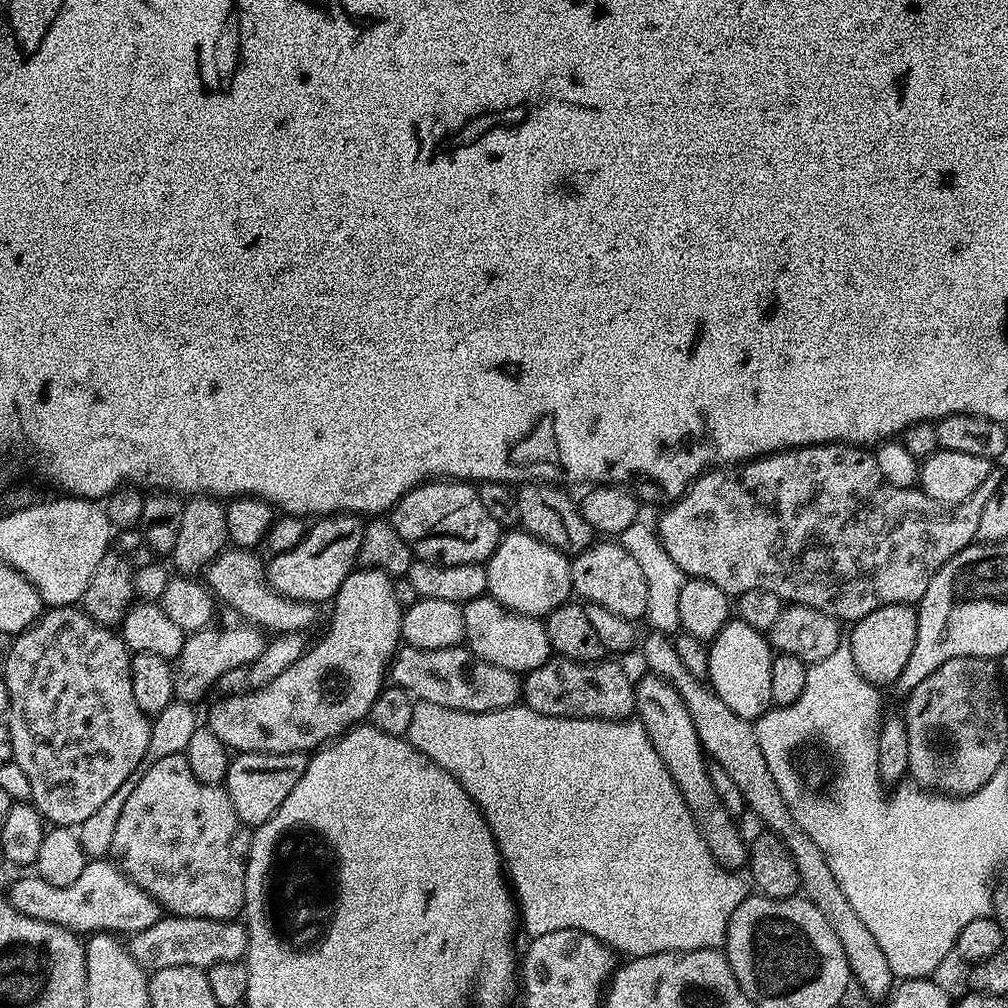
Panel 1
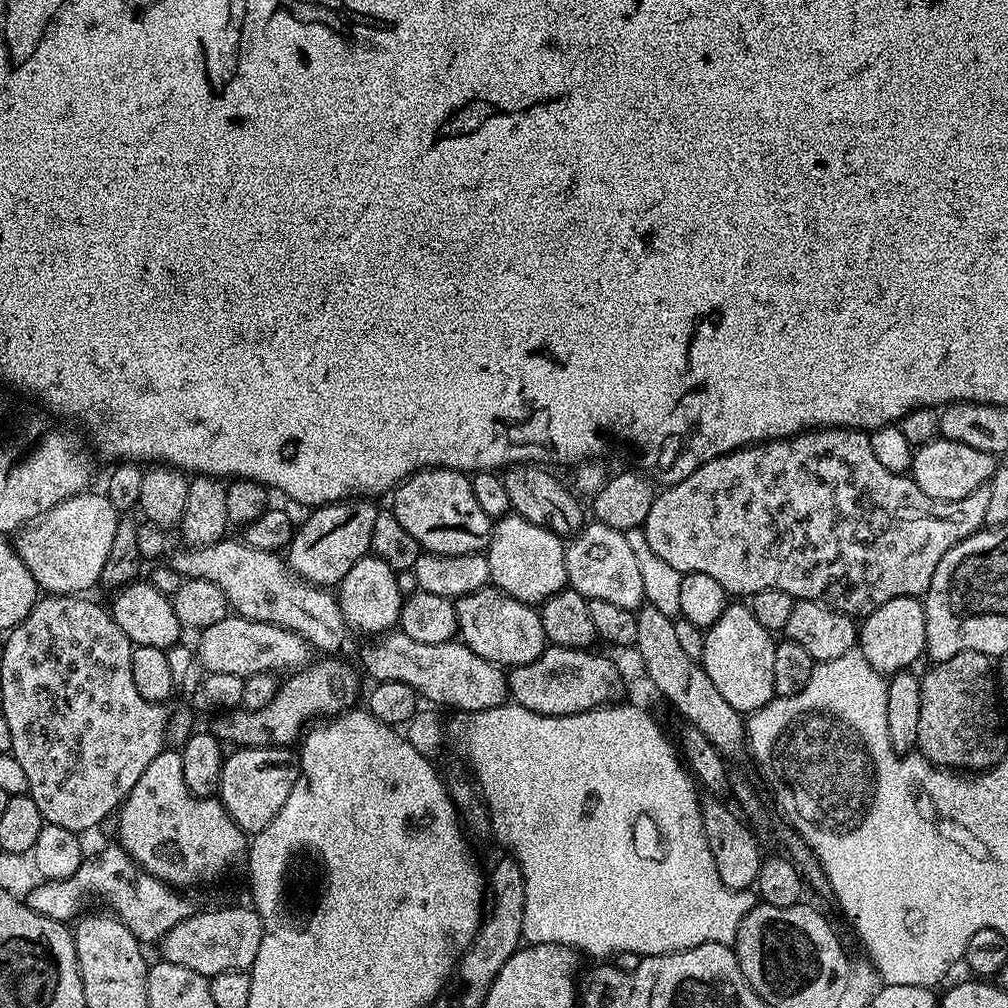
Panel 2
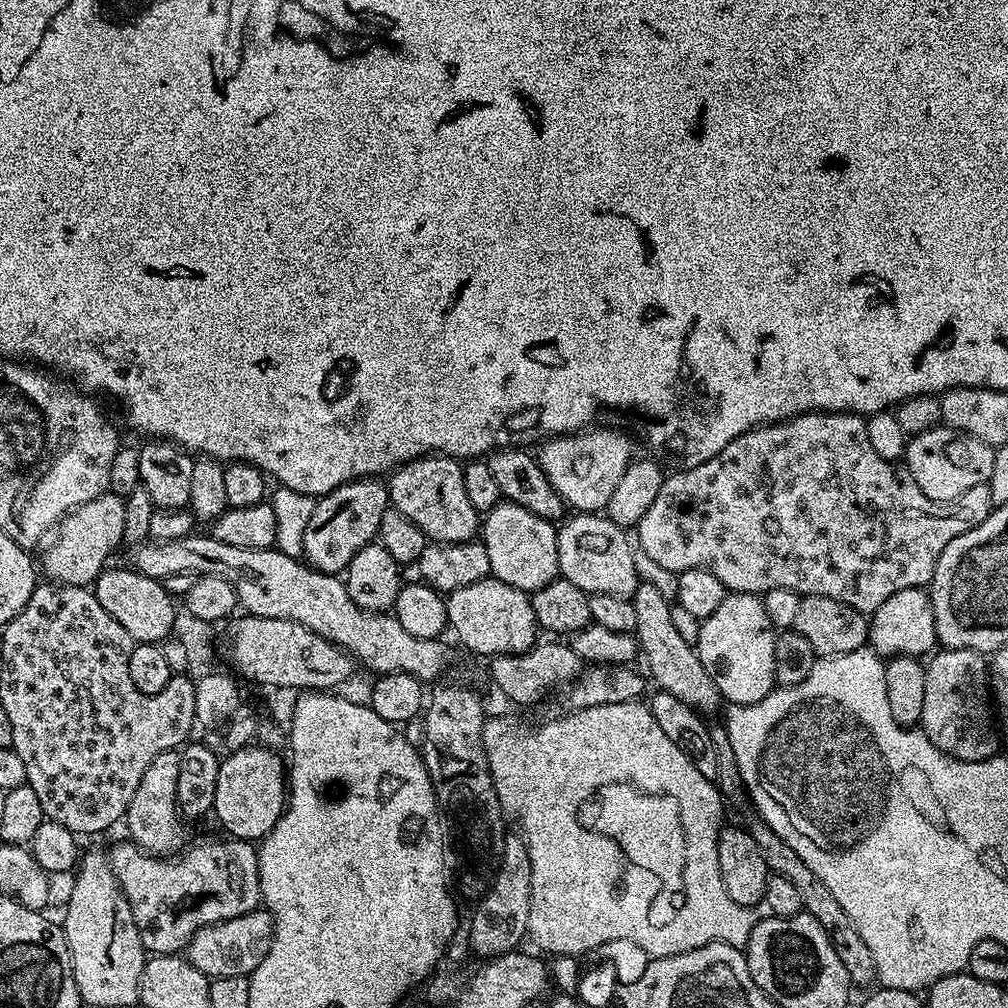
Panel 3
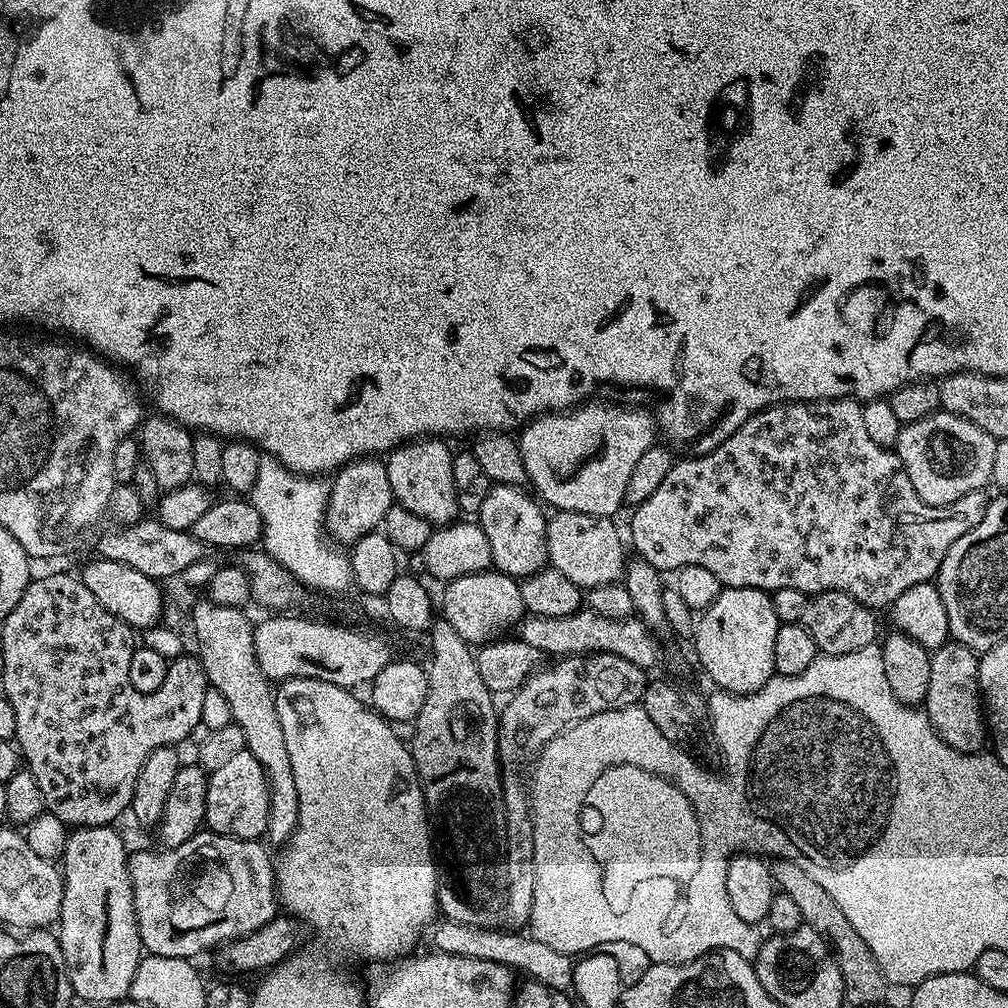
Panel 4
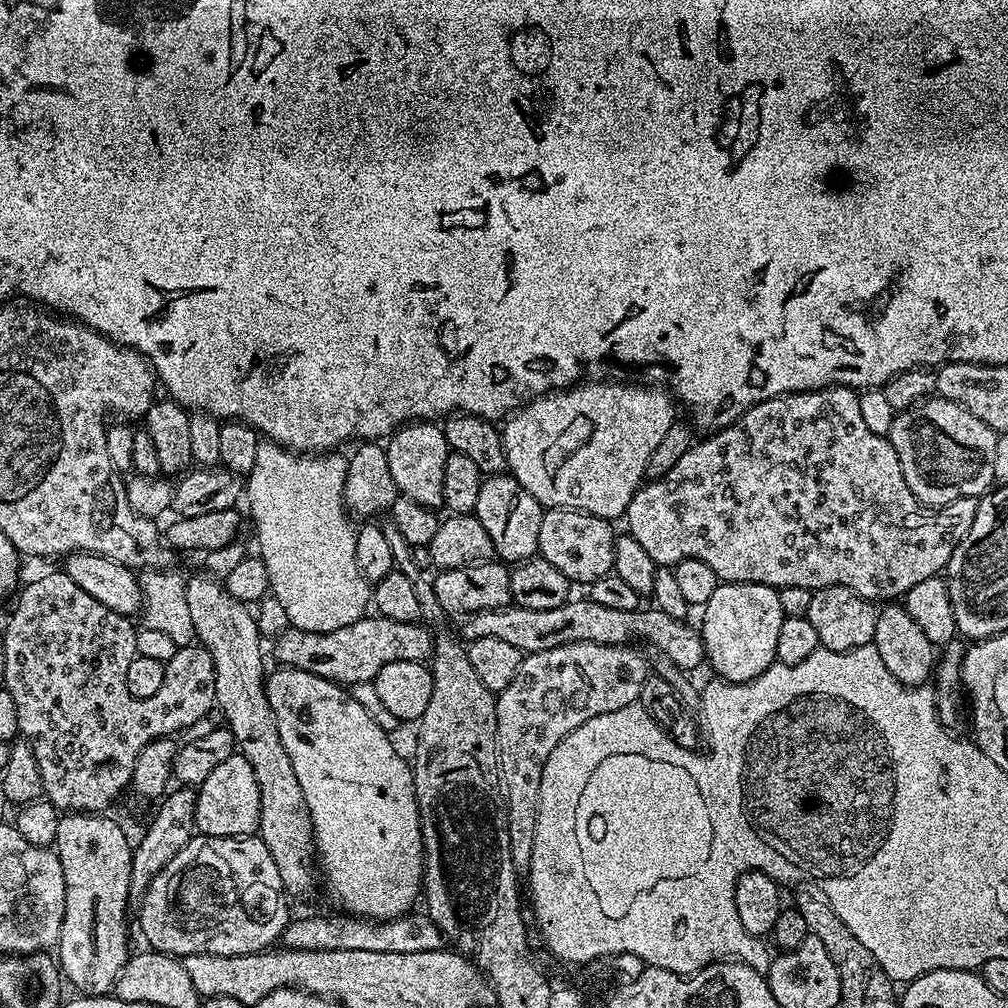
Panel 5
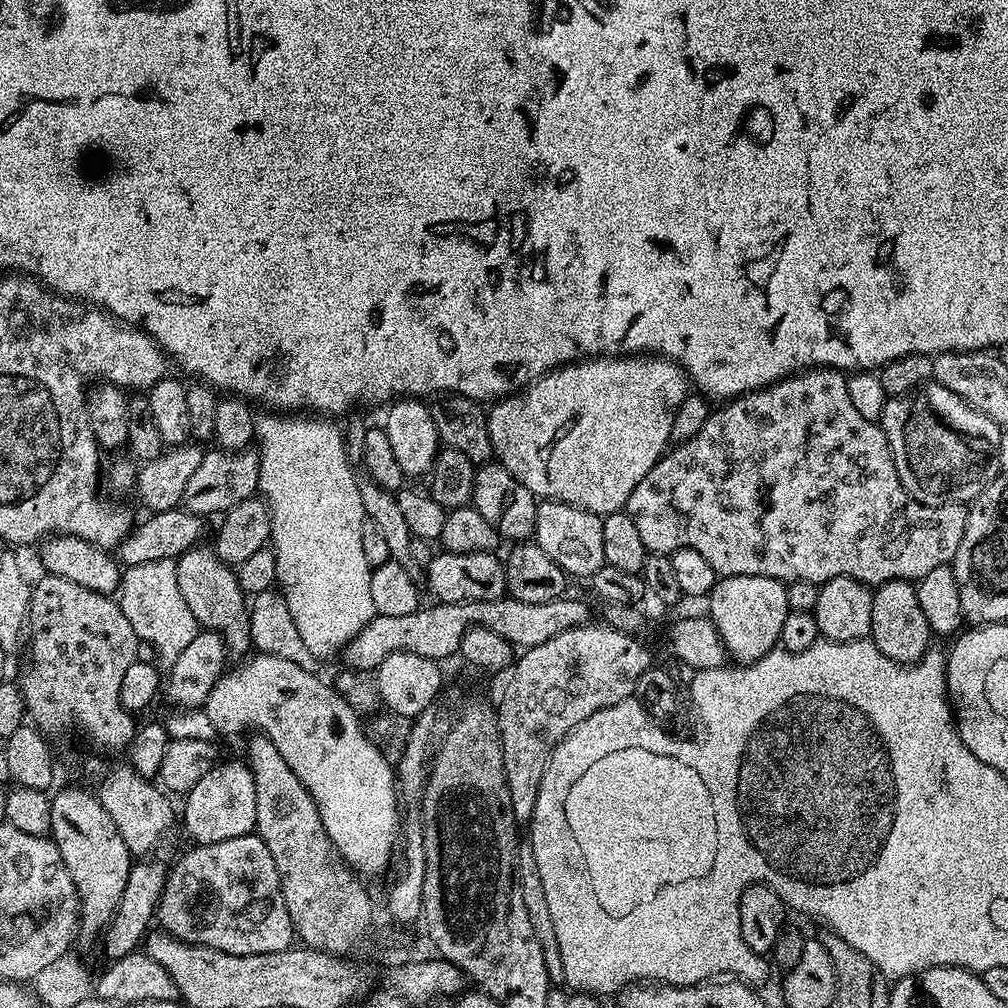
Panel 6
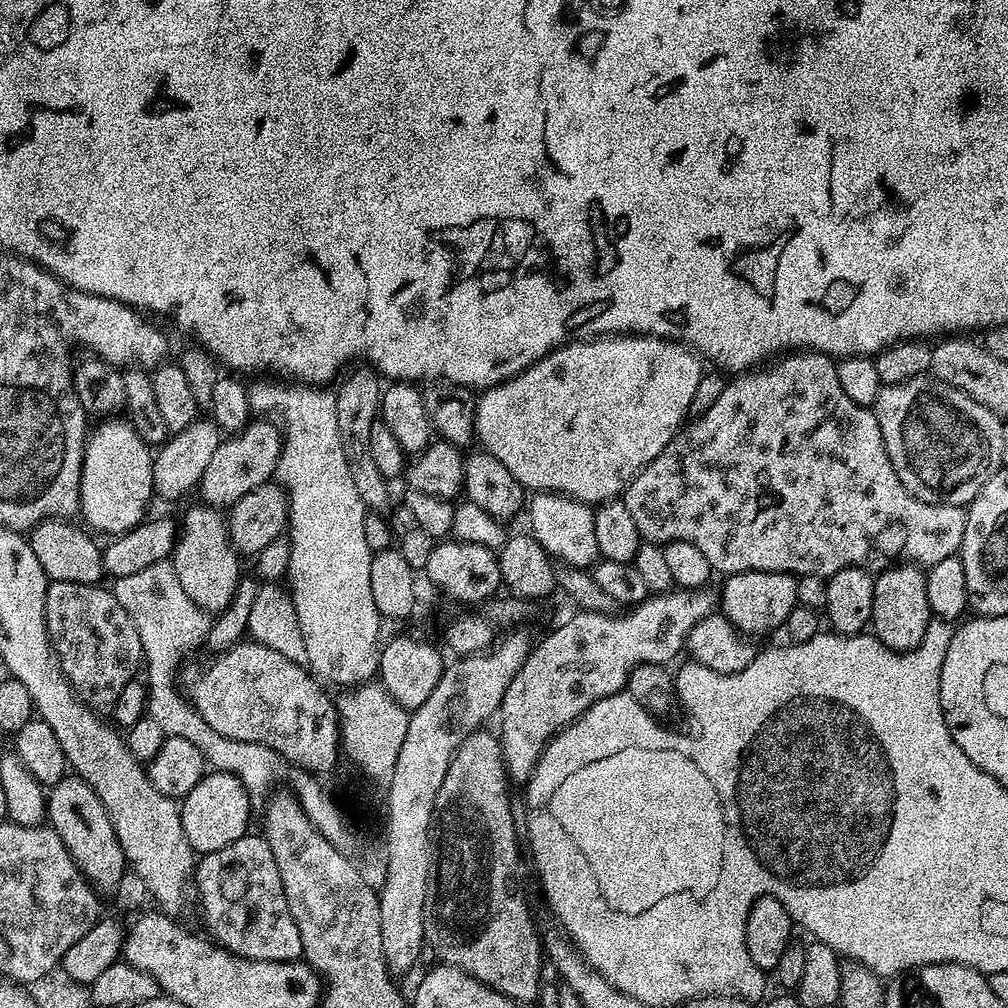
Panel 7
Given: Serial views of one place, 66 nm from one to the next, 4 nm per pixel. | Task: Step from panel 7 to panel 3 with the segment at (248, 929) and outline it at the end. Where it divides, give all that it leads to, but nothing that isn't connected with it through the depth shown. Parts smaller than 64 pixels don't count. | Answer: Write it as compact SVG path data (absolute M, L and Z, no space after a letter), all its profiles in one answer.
M124 838L121 844L107 849L106 855L112 867L112 879L120 883L120 891L128 903L128 911L134 914L136 935L142 938L148 954L176 954L188 947L192 936L203 927L238 918L259 909L260 879L258 878L257 849L249 841L235 838L212 840L209 844L185 847L179 854L161 858L146 852Z

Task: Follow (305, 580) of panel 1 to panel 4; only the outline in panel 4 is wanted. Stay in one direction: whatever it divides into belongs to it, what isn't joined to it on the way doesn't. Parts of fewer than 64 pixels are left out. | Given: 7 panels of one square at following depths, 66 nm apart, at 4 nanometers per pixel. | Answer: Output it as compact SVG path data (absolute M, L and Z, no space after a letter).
M357 458L339 469L335 473L334 479L336 481L331 481L328 491L328 508L324 512L324 530L337 545L351 546L358 542L358 538L377 531L383 525L386 510L390 510L390 506L394 502L390 490L390 478L386 474L386 463L383 459Z

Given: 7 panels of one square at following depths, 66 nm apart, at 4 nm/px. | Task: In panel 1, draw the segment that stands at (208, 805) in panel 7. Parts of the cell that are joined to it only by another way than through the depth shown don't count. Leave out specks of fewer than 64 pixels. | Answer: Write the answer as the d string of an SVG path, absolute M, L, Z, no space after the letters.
M241 752L228 765L228 774L223 787L228 789L228 797L243 824L259 826L286 802L286 794L298 786L298 778L306 770L309 757L303 752Z

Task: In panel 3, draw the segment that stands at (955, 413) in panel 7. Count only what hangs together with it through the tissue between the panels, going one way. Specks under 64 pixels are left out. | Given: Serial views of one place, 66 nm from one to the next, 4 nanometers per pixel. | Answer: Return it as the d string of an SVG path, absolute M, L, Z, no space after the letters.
M941 426L911 437L907 441L902 460L908 473L914 478L914 482L918 482L918 490L922 490L922 494L926 494L926 498L931 500L957 500L962 494L966 494L966 490L971 490L973 486L988 482L990 474L994 470L995 453L996 449L970 434Z

